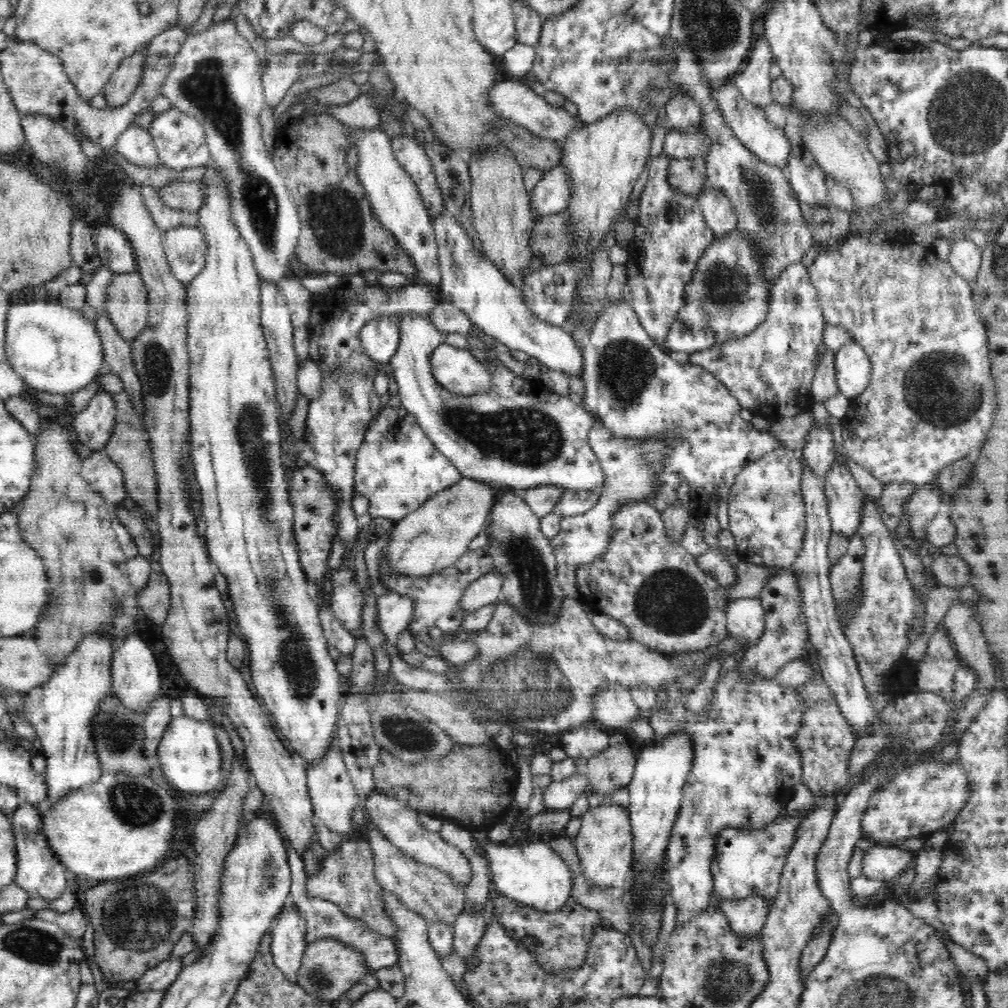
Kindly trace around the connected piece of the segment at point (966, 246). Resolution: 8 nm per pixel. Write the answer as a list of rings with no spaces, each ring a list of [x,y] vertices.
[[[962,238],[951,243],[951,251],[947,261],[958,276],[964,277],[971,284],[978,276],[982,252],[983,249],[974,245],[972,240]]]

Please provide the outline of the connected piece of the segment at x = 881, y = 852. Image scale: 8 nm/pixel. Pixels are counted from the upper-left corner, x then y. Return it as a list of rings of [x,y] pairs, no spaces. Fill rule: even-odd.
[[[878,844],[865,852],[862,875],[891,884],[913,865],[916,856],[891,844]]]

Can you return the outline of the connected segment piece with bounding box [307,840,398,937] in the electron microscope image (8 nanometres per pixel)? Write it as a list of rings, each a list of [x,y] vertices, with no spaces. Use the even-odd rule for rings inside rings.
[[[344,840],[339,849],[327,854],[319,874],[307,876],[307,894],[336,904],[348,917],[364,921],[364,925],[376,933],[392,937],[398,925],[394,925],[392,917],[384,911],[383,890],[374,876],[374,868],[373,853],[368,842]]]

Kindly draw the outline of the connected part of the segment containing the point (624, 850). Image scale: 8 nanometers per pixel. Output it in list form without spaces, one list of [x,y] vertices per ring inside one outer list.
[[[612,802],[609,806],[590,807],[581,820],[580,832],[573,841],[587,882],[603,890],[627,887],[634,854],[629,810]]]

